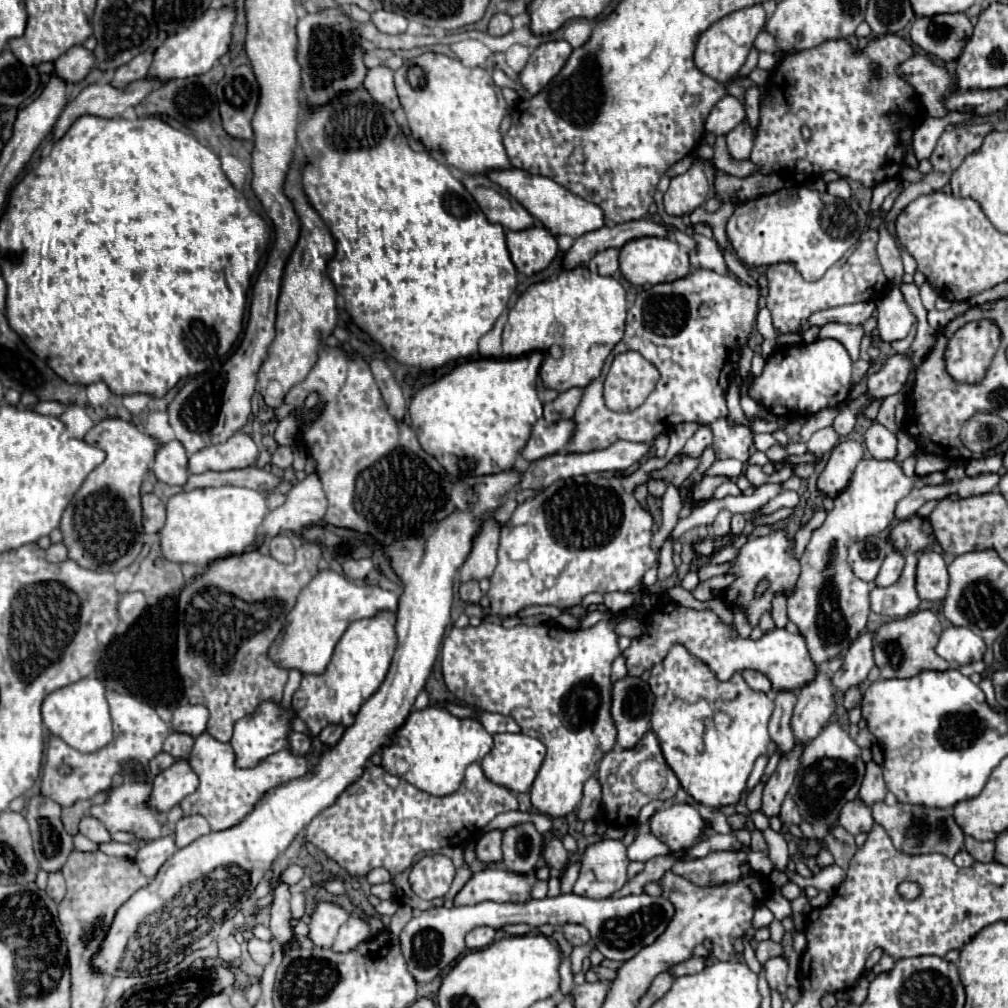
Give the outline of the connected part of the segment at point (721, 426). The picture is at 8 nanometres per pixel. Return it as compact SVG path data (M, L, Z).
M719 418L711 424L711 430L713 430L713 450L717 460L749 458L749 444L753 436L745 424L733 424L727 418Z

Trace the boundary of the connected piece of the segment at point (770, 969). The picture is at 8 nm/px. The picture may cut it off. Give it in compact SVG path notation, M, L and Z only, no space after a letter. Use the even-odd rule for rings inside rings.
M783 956L771 958L765 964L765 974L771 990L777 990L779 994L785 994L785 976L787 976L787 962Z

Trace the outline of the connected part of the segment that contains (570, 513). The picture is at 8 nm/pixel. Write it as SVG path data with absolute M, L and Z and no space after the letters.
M653 456L629 478L601 478L593 474L577 476L575 480L559 480L535 498L519 504L511 520L501 528L499 564L489 578L491 588L487 592L487 598L491 600L491 616L515 616L519 610L533 604L571 608L581 604L583 596L589 592L607 594L633 590L643 574L657 564L659 556L659 552L651 548L653 518L643 512L639 502L633 498L633 490L635 486L647 482L647 474L651 470L663 466L665 462Z

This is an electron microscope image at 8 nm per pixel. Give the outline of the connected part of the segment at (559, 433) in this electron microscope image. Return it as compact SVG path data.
M539 418L537 424L533 426L531 438L527 442L527 446L523 448L521 456L527 462L539 460L543 456L561 452L567 448L567 442L571 440L575 432L575 420L559 420L559 422L547 422L545 418Z

